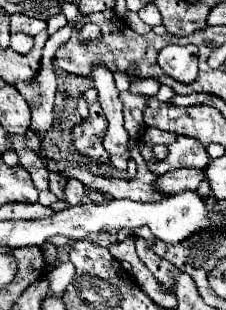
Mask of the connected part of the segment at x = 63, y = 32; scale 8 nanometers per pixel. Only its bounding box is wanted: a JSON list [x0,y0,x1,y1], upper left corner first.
[16,22,72,138]

